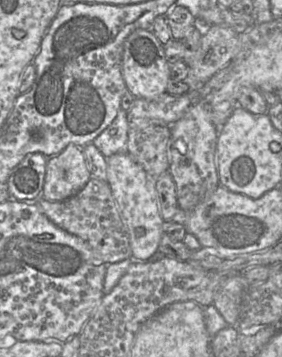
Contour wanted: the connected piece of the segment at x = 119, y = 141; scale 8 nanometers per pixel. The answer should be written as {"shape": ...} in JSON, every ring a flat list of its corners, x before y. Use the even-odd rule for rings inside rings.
{"shape":[[119,109,113,122,92,141,92,144,105,158,126,152,128,131,127,112]]}

